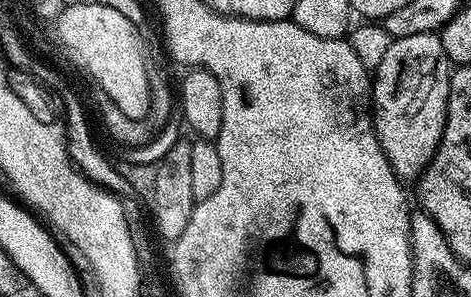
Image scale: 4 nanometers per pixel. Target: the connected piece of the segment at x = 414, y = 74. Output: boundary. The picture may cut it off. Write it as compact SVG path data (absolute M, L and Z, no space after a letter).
M430 31L392 39L381 65L374 68L371 97L375 135L400 181L418 180L435 156L447 120L451 73L439 36Z

